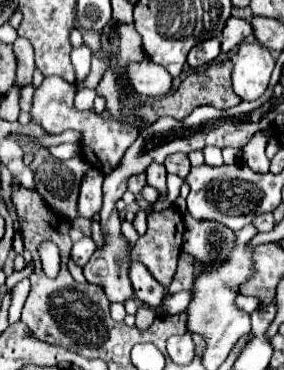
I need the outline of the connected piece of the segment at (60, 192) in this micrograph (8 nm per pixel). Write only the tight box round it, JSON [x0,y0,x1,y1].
[31,148,89,220]

